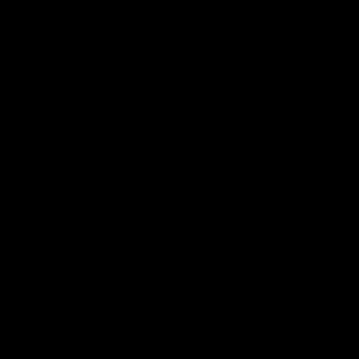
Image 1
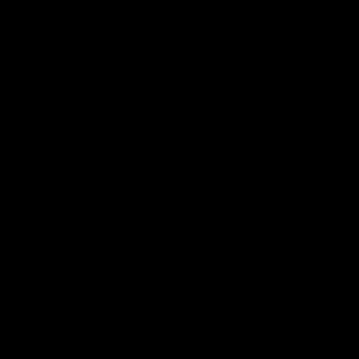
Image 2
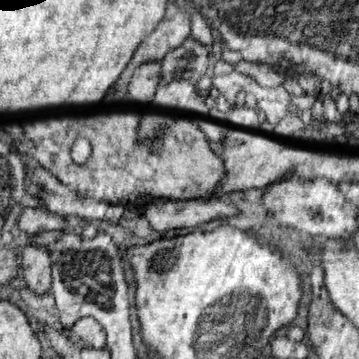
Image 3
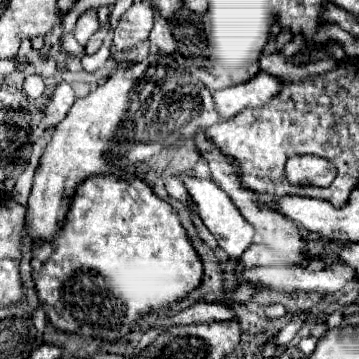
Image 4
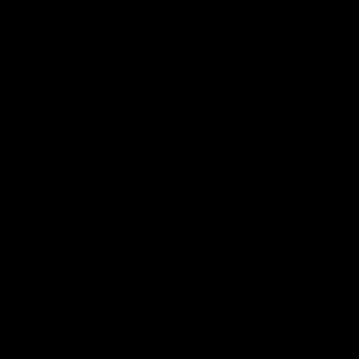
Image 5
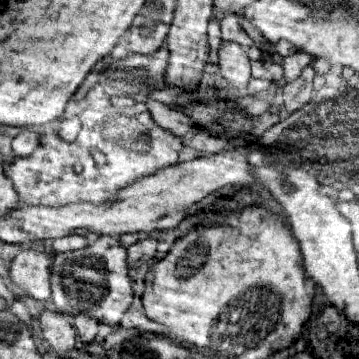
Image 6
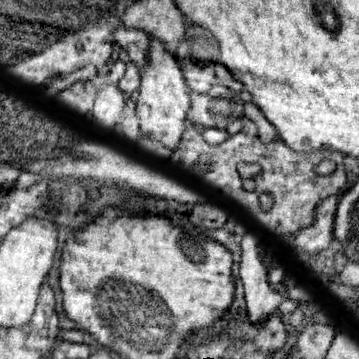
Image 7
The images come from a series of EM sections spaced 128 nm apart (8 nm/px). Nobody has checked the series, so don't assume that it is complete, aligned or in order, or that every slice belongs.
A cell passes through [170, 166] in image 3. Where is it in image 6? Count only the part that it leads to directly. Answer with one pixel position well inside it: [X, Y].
[133, 146]

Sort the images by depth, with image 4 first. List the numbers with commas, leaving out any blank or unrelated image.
4, 6, 7, 3

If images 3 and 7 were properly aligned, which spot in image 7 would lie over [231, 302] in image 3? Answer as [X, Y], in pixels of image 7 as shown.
[139, 297]

